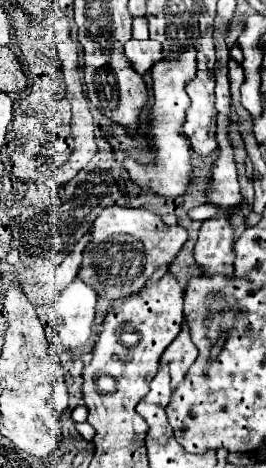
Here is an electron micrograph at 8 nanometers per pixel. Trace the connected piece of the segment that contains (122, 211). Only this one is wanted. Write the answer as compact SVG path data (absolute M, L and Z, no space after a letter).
M105 207L95 219L91 235L93 241L83 253L83 265L77 275L83 275L83 281L107 301L129 297L133 291L143 289L159 263L171 263L187 241L185 227L165 225L159 215L131 207Z

